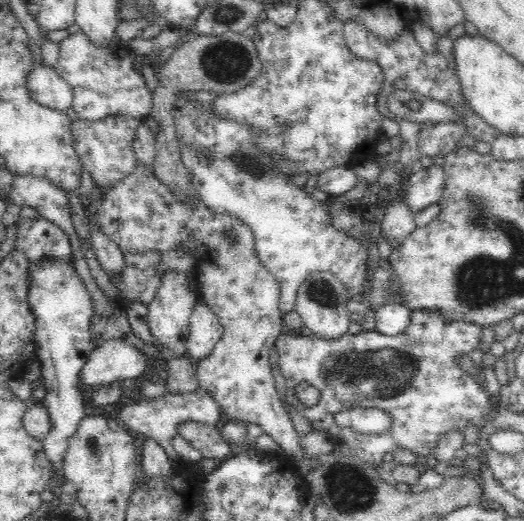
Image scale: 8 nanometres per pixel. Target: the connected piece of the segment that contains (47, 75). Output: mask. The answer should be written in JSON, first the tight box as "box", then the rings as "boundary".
{"box":[27,63,73,113],"boundary":[[[45,63],[33,65],[27,76],[27,85],[30,96],[41,106],[63,113],[72,106],[73,93],[69,84]]]}

